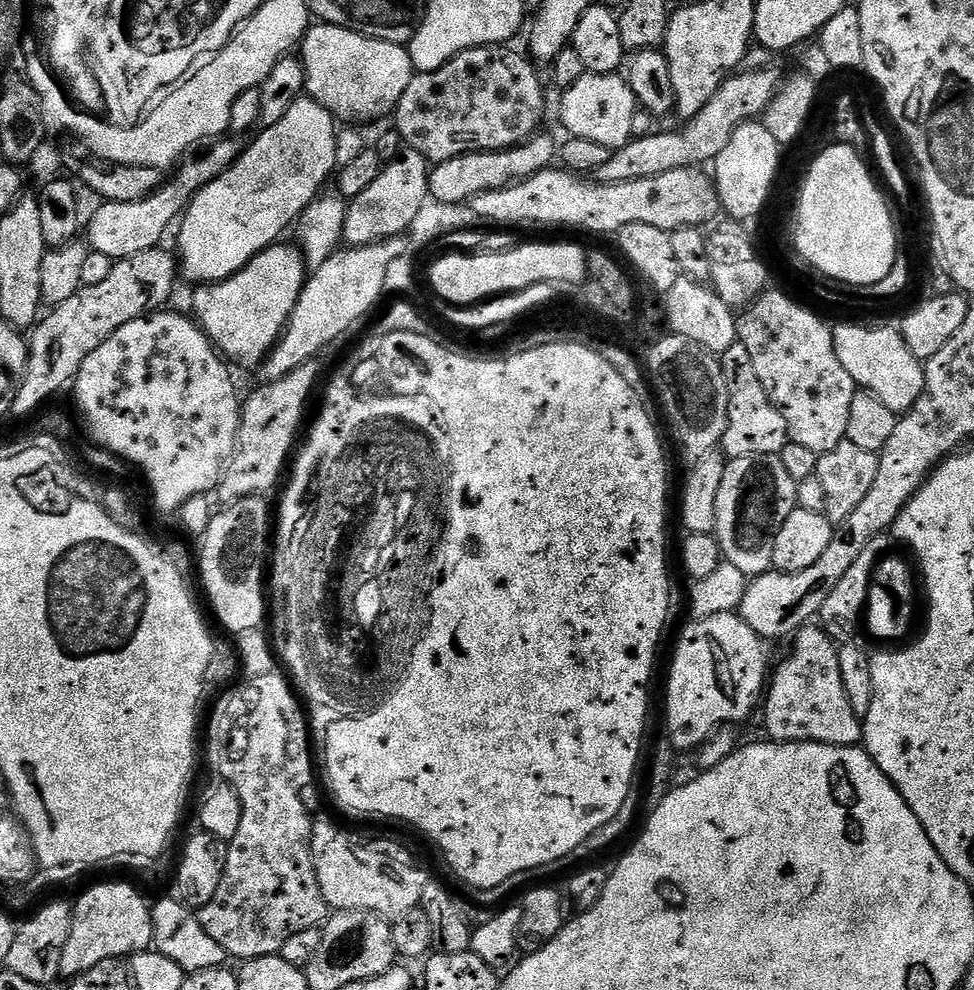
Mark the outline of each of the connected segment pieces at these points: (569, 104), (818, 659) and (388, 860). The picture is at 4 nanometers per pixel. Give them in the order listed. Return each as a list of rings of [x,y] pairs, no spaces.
[[[587,72],[578,78],[578,82],[574,82],[574,86],[563,89],[561,96],[564,97],[560,100],[560,120],[568,136],[587,138],[613,150],[626,146],[633,139],[630,125],[634,122],[638,105],[623,75]]]
[[[805,626],[795,633],[788,657],[777,668],[775,665],[774,671],[771,673],[770,683],[767,685],[766,695],[762,700],[764,728],[768,731],[767,739],[782,744],[814,742],[843,748],[857,747],[863,741],[864,726],[862,717],[854,714],[854,706],[850,706],[850,698],[846,698],[846,686],[842,686],[842,670],[838,667],[840,649],[837,641],[833,640],[823,627],[812,627]]]
[[[317,819],[312,825],[312,857],[322,898],[326,898],[329,909],[338,912],[377,912],[391,922],[402,918],[406,910],[420,907],[422,890],[426,890],[430,882],[430,876],[416,865],[415,858],[406,849],[384,840],[372,840],[367,844],[328,820]]]

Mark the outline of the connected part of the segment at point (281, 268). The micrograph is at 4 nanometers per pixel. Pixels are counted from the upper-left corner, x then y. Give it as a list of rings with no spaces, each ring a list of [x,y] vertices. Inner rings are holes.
[[[277,242],[265,252],[258,253],[241,272],[236,272],[230,278],[220,280],[217,284],[199,285],[192,296],[195,319],[208,335],[208,339],[233,365],[241,364],[244,368],[259,369],[268,353],[280,340],[288,319],[292,317],[294,306],[300,300],[300,292],[304,289],[306,279],[304,254],[299,247],[292,245],[291,248],[284,243]]]

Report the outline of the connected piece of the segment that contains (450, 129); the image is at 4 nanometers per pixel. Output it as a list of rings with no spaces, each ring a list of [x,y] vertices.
[[[510,46],[468,48],[436,71],[413,75],[394,113],[395,131],[431,165],[472,152],[498,152],[530,140],[546,112],[536,67]]]

